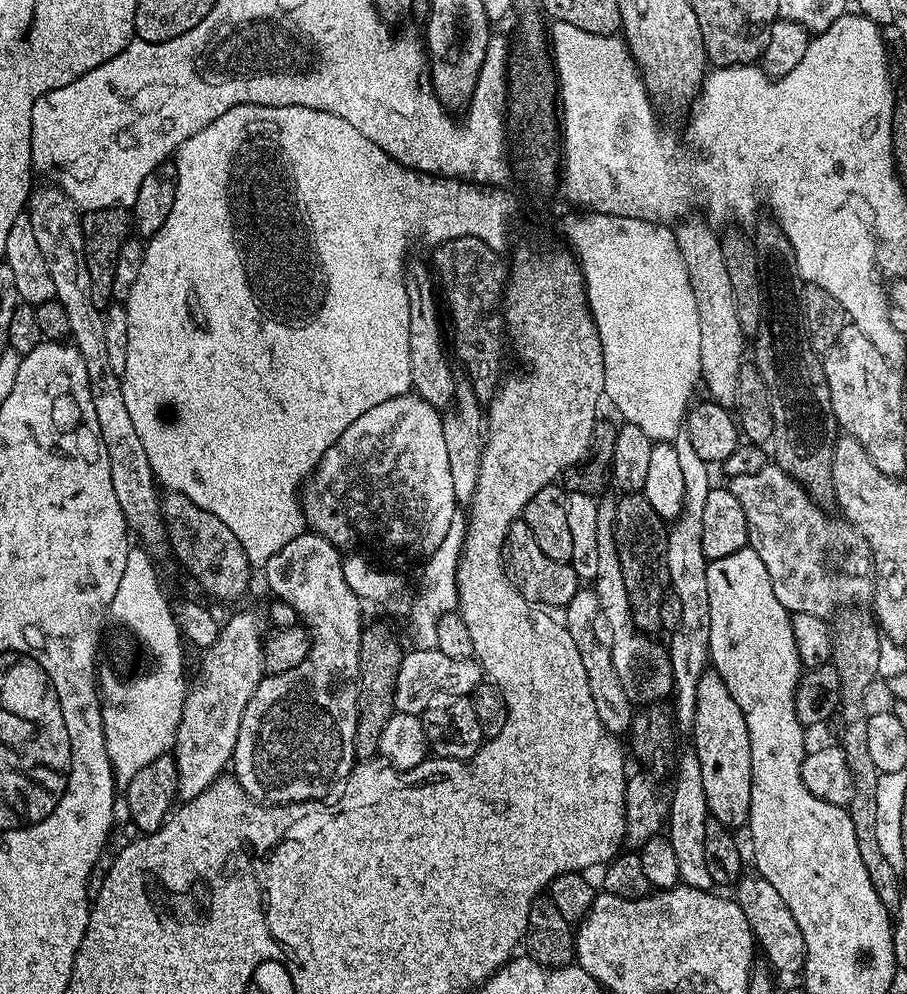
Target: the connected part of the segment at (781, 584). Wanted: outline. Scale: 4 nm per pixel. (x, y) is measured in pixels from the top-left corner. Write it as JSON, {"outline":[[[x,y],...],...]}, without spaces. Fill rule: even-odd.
{"outline":[[[772,462],[765,463],[758,474],[731,477],[726,487],[734,494],[734,498],[738,498],[746,514],[749,545],[758,554],[758,558],[762,558],[766,574],[770,574],[770,586],[774,586],[778,602],[782,602],[789,614],[797,612],[832,618],[841,610],[860,606],[856,604],[867,605],[871,601],[874,591],[872,551],[866,538],[862,538],[860,531],[849,520],[823,512],[820,509],[823,507],[808,495],[798,481],[790,479]]]}

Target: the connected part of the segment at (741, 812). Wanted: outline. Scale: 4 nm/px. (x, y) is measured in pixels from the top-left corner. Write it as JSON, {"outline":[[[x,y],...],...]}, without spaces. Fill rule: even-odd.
{"outline":[[[714,671],[702,674],[698,682],[698,702],[690,729],[691,747],[702,766],[702,787],[706,789],[708,815],[733,830],[743,829],[750,814],[750,734],[738,702],[726,690],[726,682]]]}

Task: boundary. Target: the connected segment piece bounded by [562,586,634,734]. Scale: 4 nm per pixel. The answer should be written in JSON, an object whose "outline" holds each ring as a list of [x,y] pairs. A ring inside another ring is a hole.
{"outline":[[[581,587],[563,609],[562,623],[570,638],[574,638],[574,646],[578,646],[578,655],[582,657],[582,666],[590,682],[590,695],[594,697],[594,710],[598,710],[602,726],[606,726],[606,730],[613,734],[627,733],[632,726],[634,701],[626,694],[626,690],[622,690],[622,682],[618,682],[618,670],[614,670],[610,622],[606,622],[606,614],[602,610],[602,602],[598,602],[598,594],[591,587]]]}

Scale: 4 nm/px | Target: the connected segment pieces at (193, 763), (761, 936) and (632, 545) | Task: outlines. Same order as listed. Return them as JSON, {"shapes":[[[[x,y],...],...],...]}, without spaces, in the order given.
{"shapes":[[[[236,612],[228,621],[223,621],[214,646],[203,653],[200,677],[191,681],[176,735],[174,757],[181,801],[198,798],[198,794],[225,775],[238,742],[246,702],[250,702],[254,690],[258,690],[266,675],[264,642],[265,637],[260,636],[259,618],[252,612]]],[[[758,874],[747,876],[735,885],[734,899],[742,914],[746,914],[746,922],[750,922],[750,930],[759,951],[760,948],[764,951],[764,958],[777,973],[799,973],[804,967],[804,939],[798,930],[798,922],[794,922],[786,902],[782,902],[778,890],[774,890],[770,882],[766,882]]],[[[629,492],[616,500],[616,549],[622,564],[622,578],[626,580],[626,598],[630,598],[632,620],[642,632],[656,634],[661,631],[660,607],[670,581],[666,566],[666,521],[650,506],[643,494]]]]}

